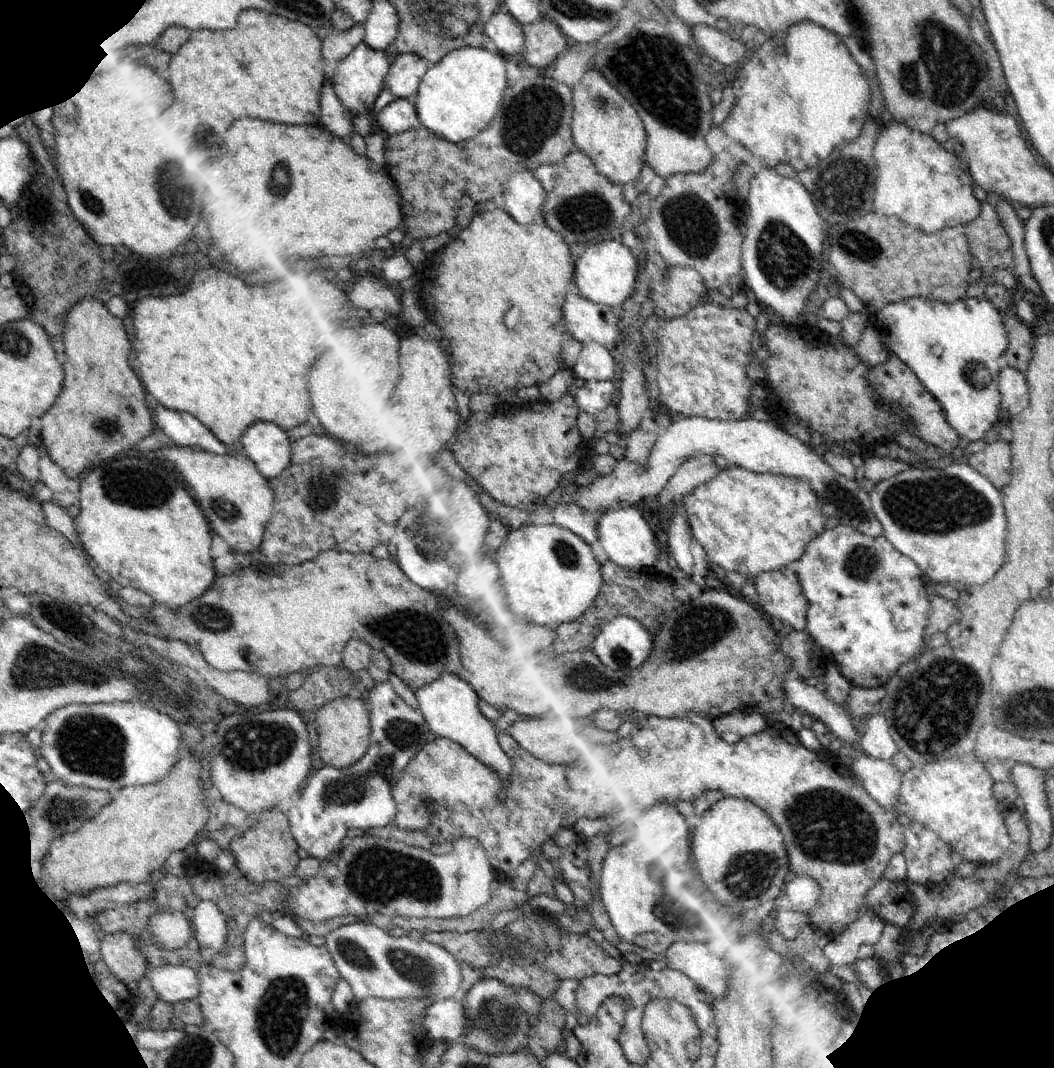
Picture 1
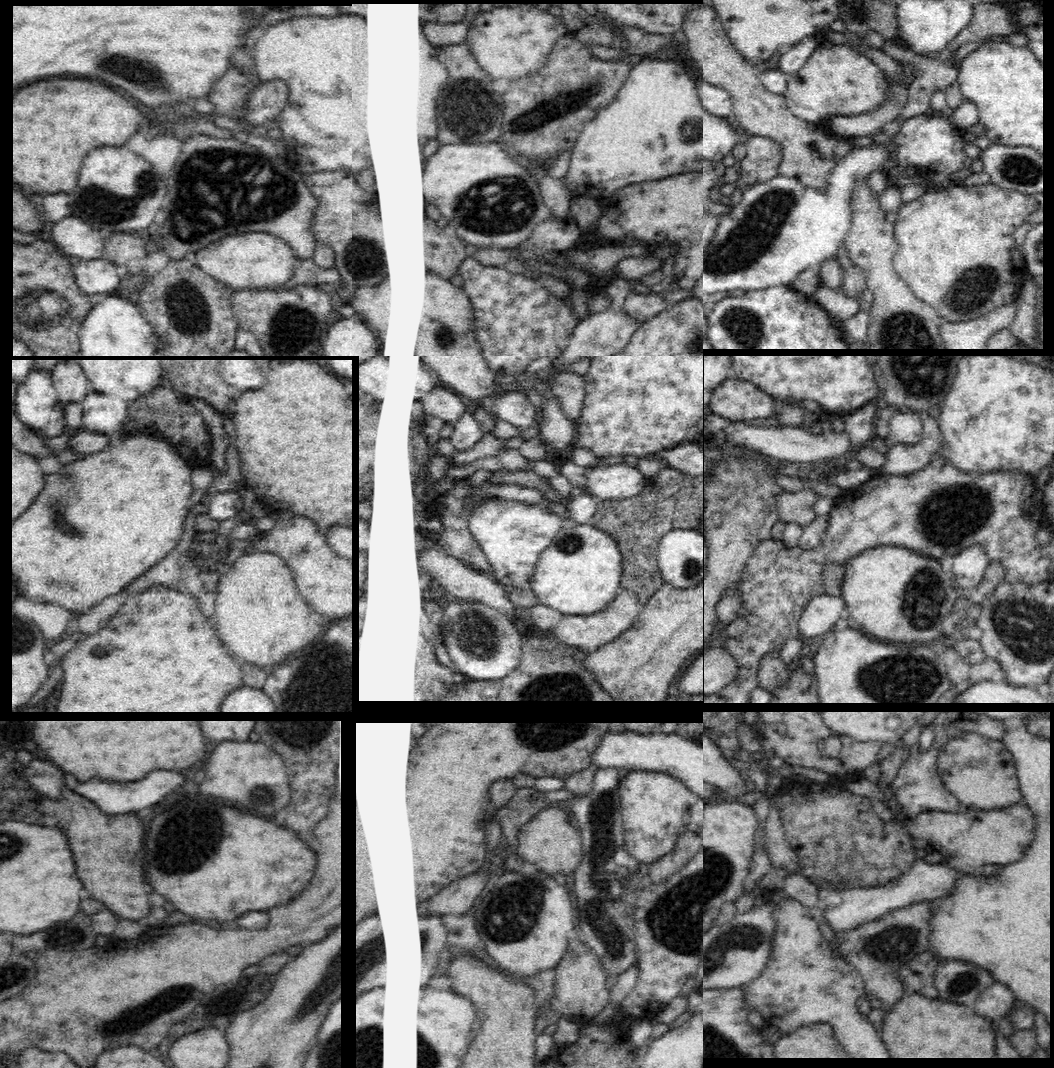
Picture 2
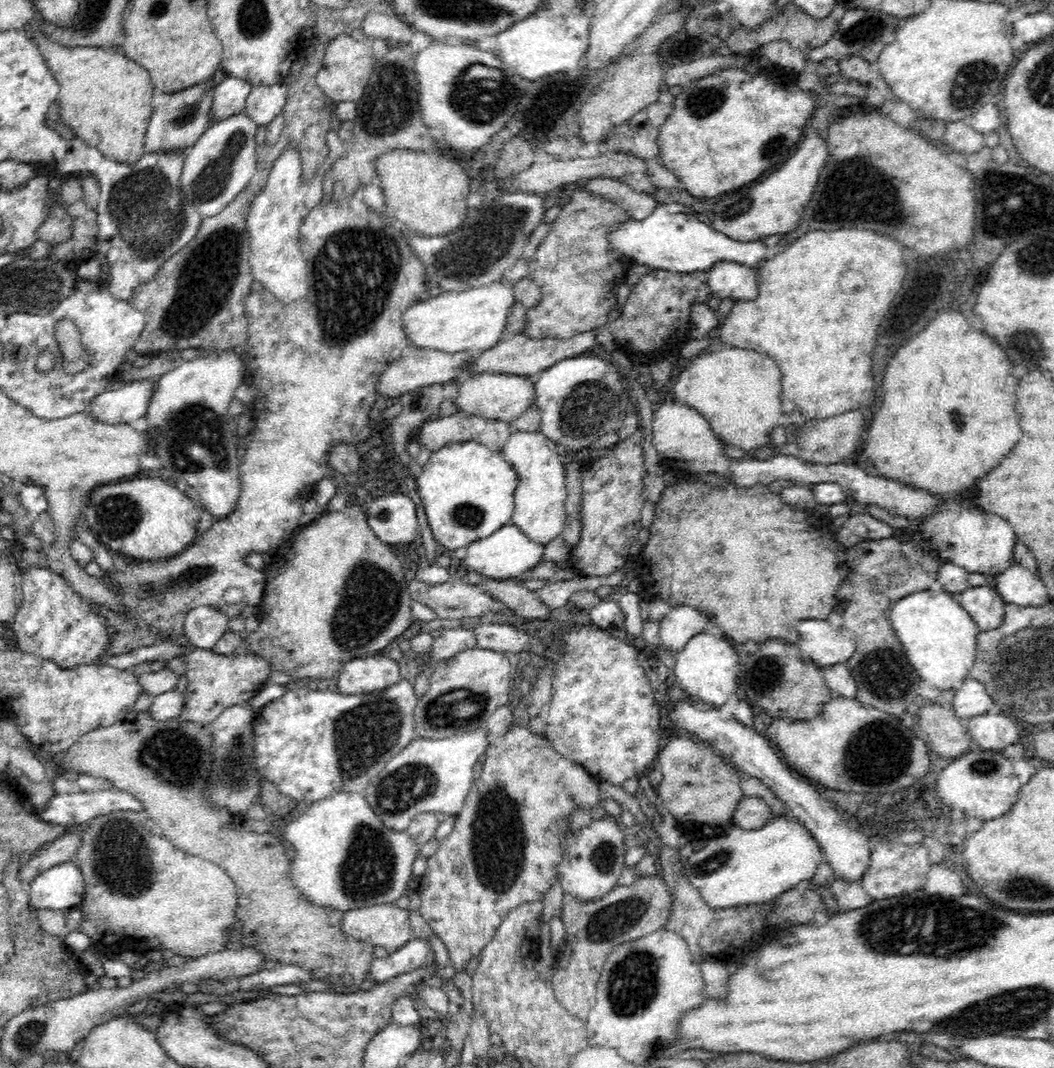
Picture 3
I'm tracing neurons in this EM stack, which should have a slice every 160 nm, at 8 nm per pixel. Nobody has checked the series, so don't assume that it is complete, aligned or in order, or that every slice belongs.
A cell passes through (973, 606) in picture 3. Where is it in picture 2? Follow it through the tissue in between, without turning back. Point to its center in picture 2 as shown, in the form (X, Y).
(71, 384)

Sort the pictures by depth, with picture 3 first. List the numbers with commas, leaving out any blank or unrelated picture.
3, 1, 2

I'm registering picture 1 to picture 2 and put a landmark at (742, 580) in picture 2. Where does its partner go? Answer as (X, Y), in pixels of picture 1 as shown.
(653, 710)

